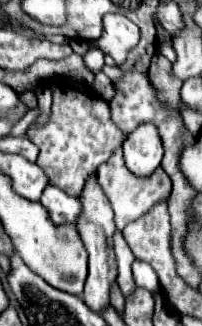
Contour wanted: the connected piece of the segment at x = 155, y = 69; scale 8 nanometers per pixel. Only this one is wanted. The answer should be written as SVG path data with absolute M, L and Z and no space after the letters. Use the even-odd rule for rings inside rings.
M155 54L151 58L151 68L149 68L149 76L151 76L151 82L155 84L157 92L159 92L159 98L165 102L165 104L171 104L171 108L179 110L179 90L183 86L183 82L179 78L173 76L173 70L171 70L171 62L163 56L163 54Z

